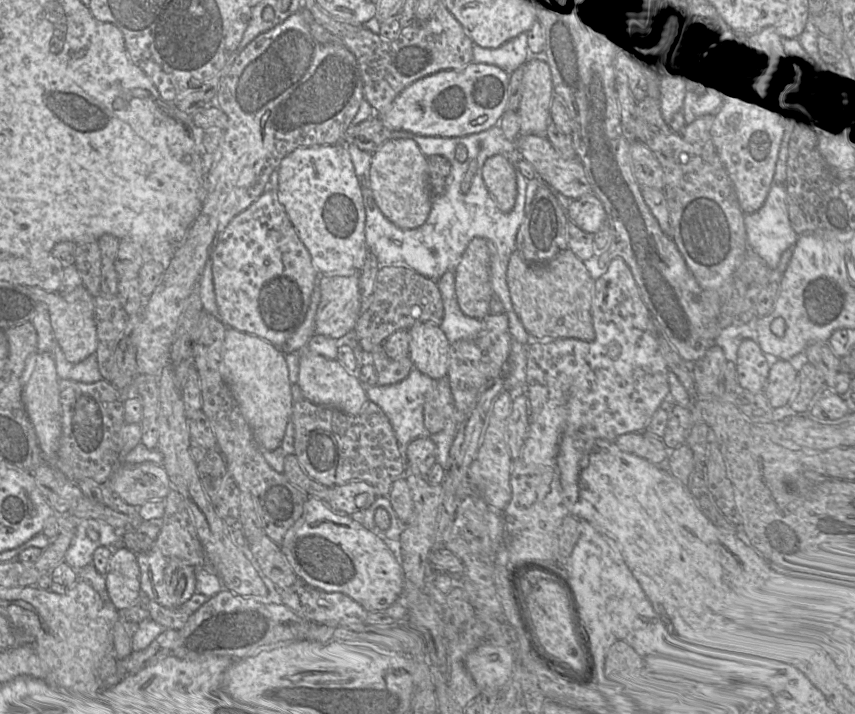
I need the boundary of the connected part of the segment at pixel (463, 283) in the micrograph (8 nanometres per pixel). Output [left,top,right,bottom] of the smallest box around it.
[453,237,490,319]

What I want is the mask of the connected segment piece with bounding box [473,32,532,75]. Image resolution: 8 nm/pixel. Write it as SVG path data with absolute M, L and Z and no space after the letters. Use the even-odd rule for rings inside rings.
M527 33L505 42L498 48L484 48L474 43L473 60L477 63L492 64L500 67L509 75L517 68L523 66L529 59Z

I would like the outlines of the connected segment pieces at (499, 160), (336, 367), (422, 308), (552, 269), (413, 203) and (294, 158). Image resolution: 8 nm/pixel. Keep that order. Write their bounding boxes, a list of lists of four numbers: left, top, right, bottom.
[[482,155,517,213],[298,350,369,416],[353,265,443,354],[506,248,595,342],[369,139,432,229],[277,142,368,275]]

